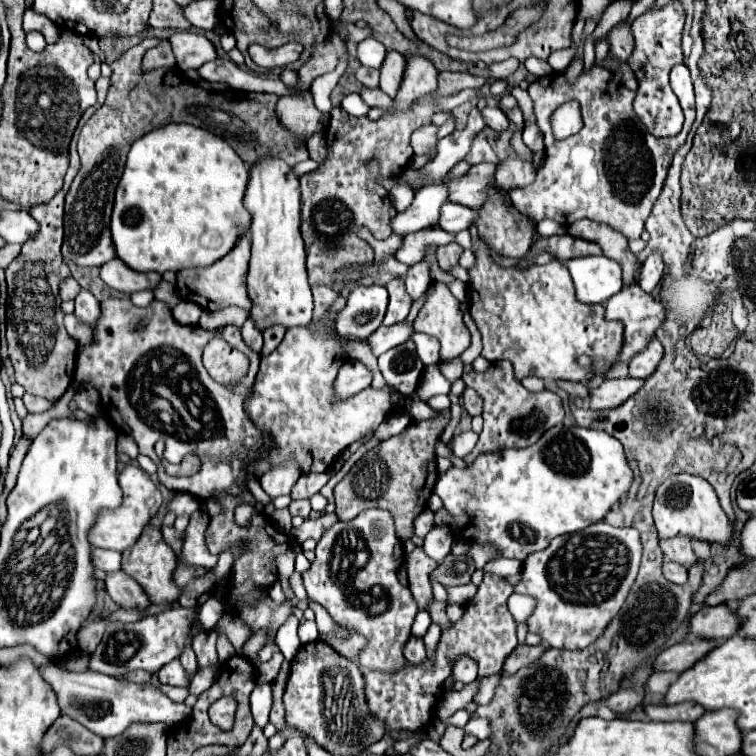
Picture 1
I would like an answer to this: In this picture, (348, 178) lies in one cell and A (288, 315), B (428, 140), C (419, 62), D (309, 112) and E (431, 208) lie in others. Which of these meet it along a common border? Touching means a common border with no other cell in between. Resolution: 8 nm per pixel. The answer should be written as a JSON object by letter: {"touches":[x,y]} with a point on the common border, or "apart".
{"A":{"touches":[301,234]},"B":{"touches":[411,135]},"C":{"touches":[415,101]},"D":{"touches":[326,123]},"E":{"touches":[390,222]}}

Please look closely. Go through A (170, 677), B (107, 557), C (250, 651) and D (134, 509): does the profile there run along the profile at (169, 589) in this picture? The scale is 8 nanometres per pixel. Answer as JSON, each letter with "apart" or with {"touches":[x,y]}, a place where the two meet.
{"A":"apart","B":{"touches":[120,559]},"C":"apart","D":{"touches":[137,539]}}

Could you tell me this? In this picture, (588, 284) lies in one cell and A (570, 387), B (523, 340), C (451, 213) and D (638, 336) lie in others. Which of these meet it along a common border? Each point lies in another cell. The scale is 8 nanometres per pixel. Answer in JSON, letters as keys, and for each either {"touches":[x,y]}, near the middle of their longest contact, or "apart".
{"A":"apart","B":{"touches":[574,290]},"C":"apart","D":{"touches":[612,294]}}

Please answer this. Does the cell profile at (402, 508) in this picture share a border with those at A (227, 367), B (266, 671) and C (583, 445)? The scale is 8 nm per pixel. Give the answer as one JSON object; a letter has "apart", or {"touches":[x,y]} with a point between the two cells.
{"A":"apart","B":"apart","C":{"touches":[435,483]}}

